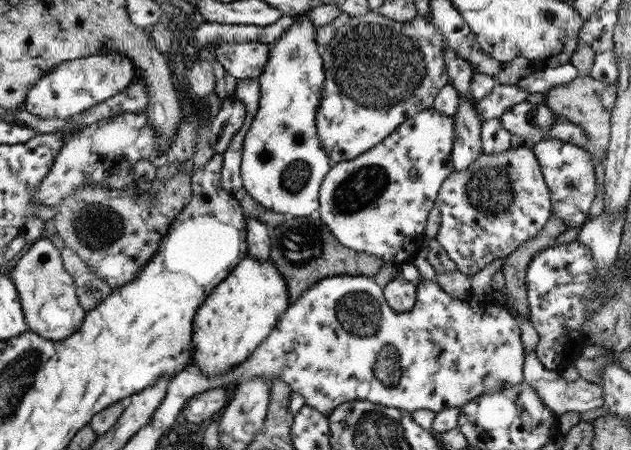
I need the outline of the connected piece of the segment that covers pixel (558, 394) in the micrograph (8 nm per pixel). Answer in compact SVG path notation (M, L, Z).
M536 350L525 351L525 361L523 366L523 377L525 382L533 388L533 391L539 394L539 398L543 400L545 406L549 406L551 410L559 417L565 412L587 412L592 409L597 409L602 405L606 405L603 399L603 389L595 382L589 382L585 378L578 378L576 381L565 381L561 378L560 371L547 369L539 358Z

